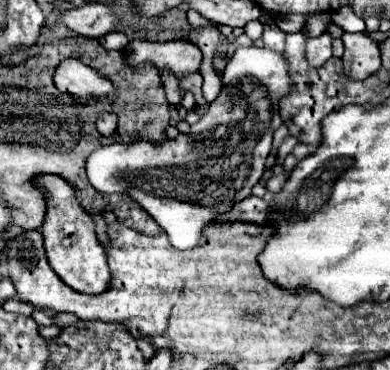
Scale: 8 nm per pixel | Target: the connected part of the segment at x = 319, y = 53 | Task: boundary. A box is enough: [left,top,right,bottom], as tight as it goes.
[307,33,333,67]

